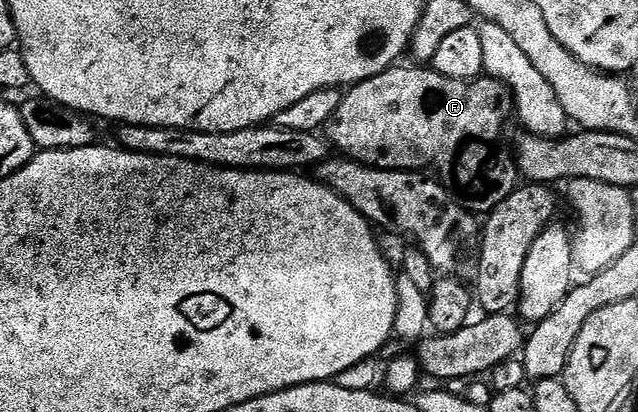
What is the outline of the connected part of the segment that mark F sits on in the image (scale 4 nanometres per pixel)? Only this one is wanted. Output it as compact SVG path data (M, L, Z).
M387 67L383 72L375 73L369 79L357 82L344 92L341 104L337 106L337 111L327 121L325 126L325 136L332 148L342 156L349 157L353 161L359 161L363 165L371 165L375 169L401 169L404 171L431 171L436 169L438 180L445 186L447 192L462 203L468 213L476 215L486 215L492 213L513 191L521 184L521 174L519 163L514 152L511 153L503 146L503 128L507 125L507 116L513 113L513 98L510 89L503 85L497 78L489 76L474 77L472 81L462 81L461 79L449 79L441 75L433 67L415 67L419 69L399 69L400 67Z

